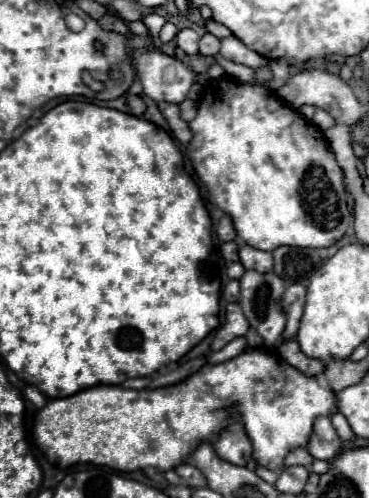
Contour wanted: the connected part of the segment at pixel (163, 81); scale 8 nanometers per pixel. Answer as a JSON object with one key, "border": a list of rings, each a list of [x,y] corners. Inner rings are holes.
{"border":[[[141,37],[129,39],[129,49],[135,53],[135,71],[141,79],[145,95],[153,101],[181,103],[187,99],[197,73],[183,61],[159,51],[147,51]]]}

